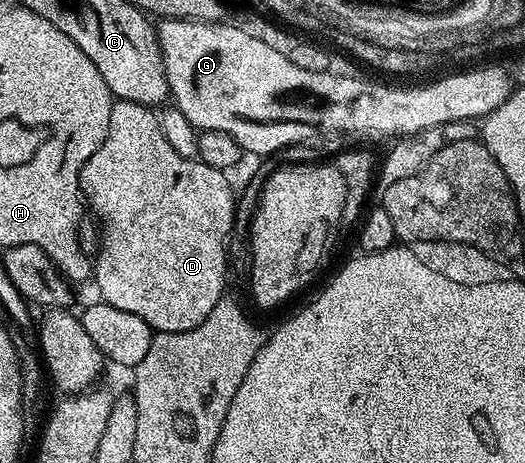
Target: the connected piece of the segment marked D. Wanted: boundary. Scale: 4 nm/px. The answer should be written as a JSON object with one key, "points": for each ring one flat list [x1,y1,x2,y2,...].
{"points":[[115,99,110,111,108,134,100,150,96,150,96,154,92,154,92,158,84,162,78,176,80,196,85,207,89,211,91,208,95,218,102,223,102,245,98,248,98,260,96,256,92,264,92,280,93,283,98,283,98,292,102,295,99,296,101,303,116,306,116,310,128,310,128,314,136,314,136,318,144,318,144,322,148,322,148,326,155,333,192,330,192,326,200,326,200,322,204,322,204,318,212,314,212,306,216,306,216,302,223,299,225,293,222,291,226,288,226,244,228,248,228,241,234,231,236,192,230,189,230,180,226,176,229,175,223,169,208,166,197,158,189,160,176,154,176,150,172,150,172,145,165,140,160,130,160,122,153,107]]}

